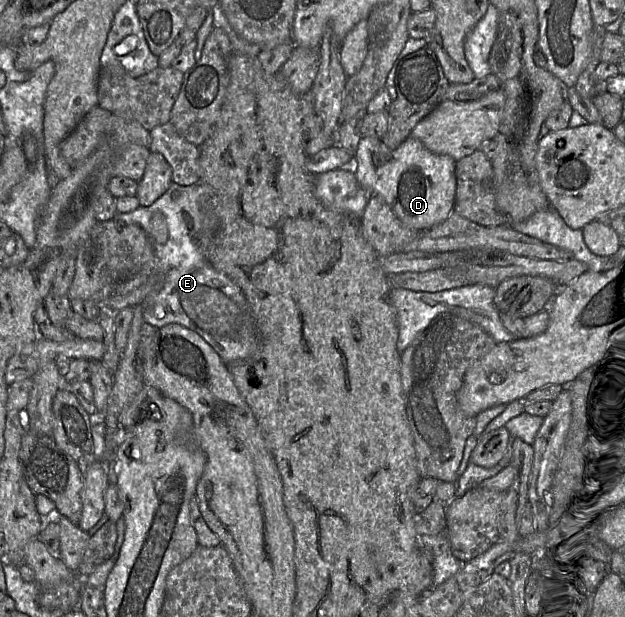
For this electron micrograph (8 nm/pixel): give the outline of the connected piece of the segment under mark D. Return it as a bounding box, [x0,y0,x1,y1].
[353,136,457,234]

